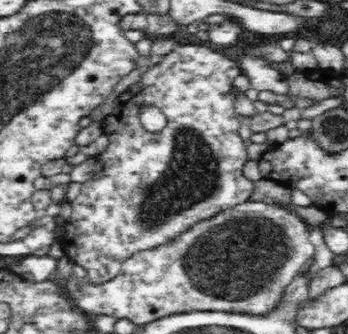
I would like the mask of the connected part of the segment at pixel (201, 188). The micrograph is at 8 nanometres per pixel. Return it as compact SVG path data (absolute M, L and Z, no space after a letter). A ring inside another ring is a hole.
M183 42L177 48L174 48L174 51L165 55L161 63L150 67L138 83L128 87L114 101L113 111L109 115L106 115L103 120L104 133L108 137L109 145L98 155L98 165L96 167L98 168L99 175L96 175L90 181L84 182L81 185L80 194L71 201L72 215L70 219L72 219L72 225L78 225L78 227L70 227L68 222L60 239L65 256L85 269L88 280L92 280L94 283L106 283L114 279L114 276L120 271L121 265L126 262L126 259L129 259L132 255L138 253L138 251L150 251L150 249L162 247L166 243L172 243L174 239L178 239L180 235L186 233L186 231L190 230L190 227L194 227L197 223L206 222L222 211L227 211L236 207L236 205L251 201L252 195L256 191L256 183L244 177L244 165L250 161L250 155L248 155L248 144L240 137L239 114L234 108L236 91L233 82L240 75L243 75L241 65L229 56L224 55L224 53L214 51L202 43L190 44ZM142 104L152 104L162 109L167 117L167 125L164 129L157 132L144 129L137 114Z

